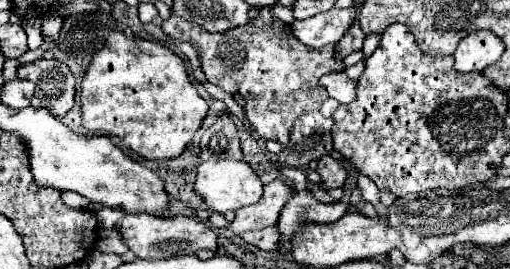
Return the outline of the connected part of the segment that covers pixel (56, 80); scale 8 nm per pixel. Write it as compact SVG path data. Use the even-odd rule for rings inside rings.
M37 59L21 65L17 77L37 85L31 99L33 107L45 107L55 117L63 117L73 107L75 77L65 63L59 63L57 59Z

